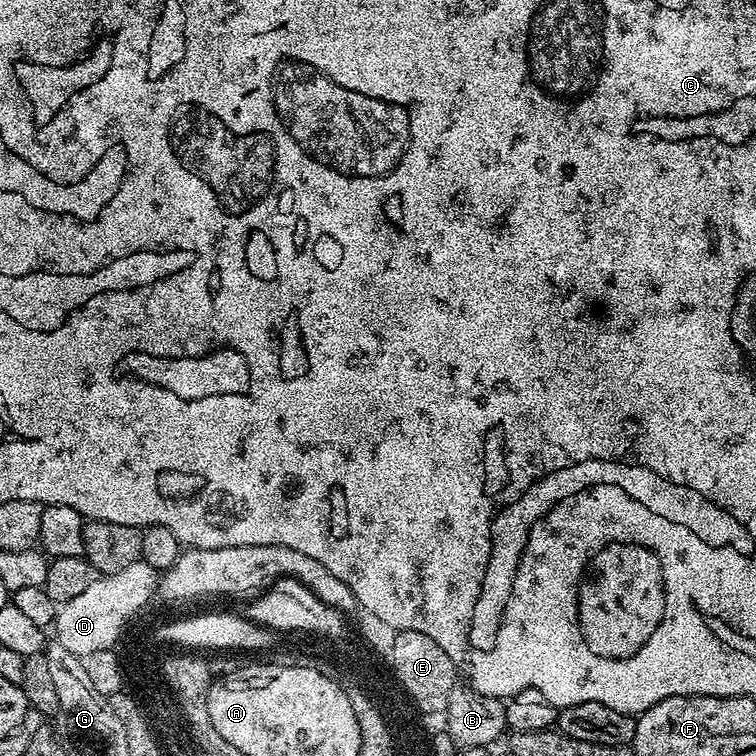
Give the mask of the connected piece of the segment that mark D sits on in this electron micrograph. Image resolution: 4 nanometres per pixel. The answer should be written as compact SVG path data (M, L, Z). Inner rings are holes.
M141 561L139 566L134 564L128 568L128 574L116 576L101 575L84 593L78 594L64 610L56 609L55 639L65 650L83 658L98 651L98 646L106 646L116 638L118 632L126 632L128 622L137 614L138 610L155 597L155 590L159 584L160 574L154 566ZM148 570L150 572L150 586L148 586Z

